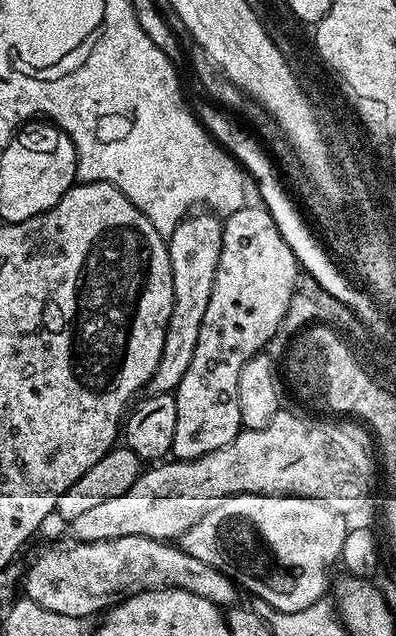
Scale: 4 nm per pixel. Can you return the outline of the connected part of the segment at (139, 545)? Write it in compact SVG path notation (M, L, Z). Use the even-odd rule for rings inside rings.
M120 537L92 543L71 542L71 547L46 547L24 571L25 598L64 613L68 617L85 620L86 615L105 612L119 600L162 587L179 587L196 593L219 605L230 605L240 594L239 588L225 570L204 565L196 557L186 554L181 546L170 541L148 537Z

